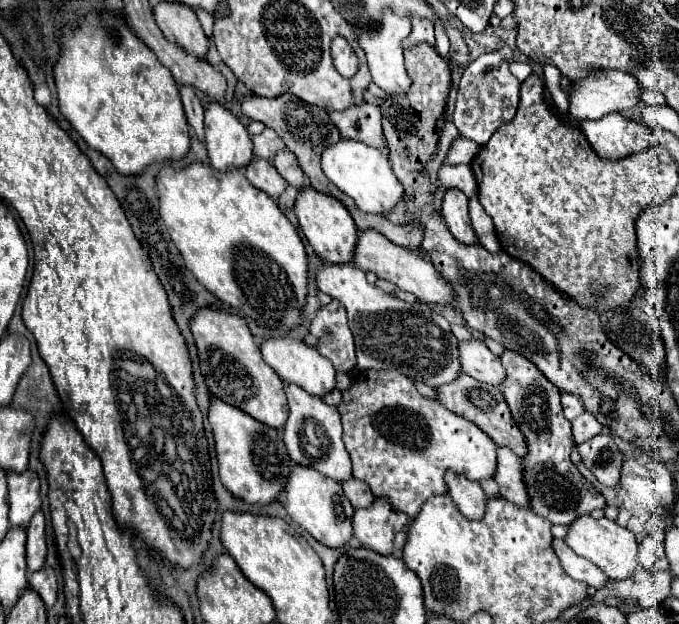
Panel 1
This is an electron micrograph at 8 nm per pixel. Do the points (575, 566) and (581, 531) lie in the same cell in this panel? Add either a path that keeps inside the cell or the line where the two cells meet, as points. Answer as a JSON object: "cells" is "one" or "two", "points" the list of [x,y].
{"cells":"two","points":[[564,540],[579,557],[592,561],[593,565],[602,569],[603,573],[610,580]]}

